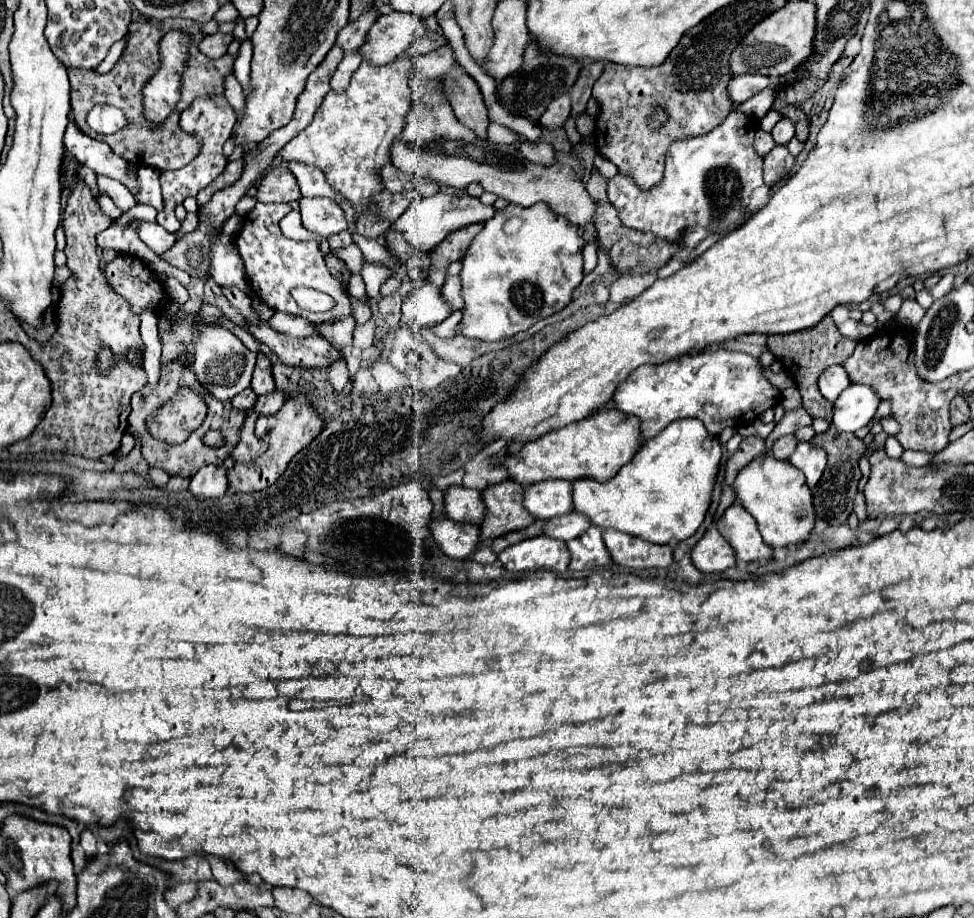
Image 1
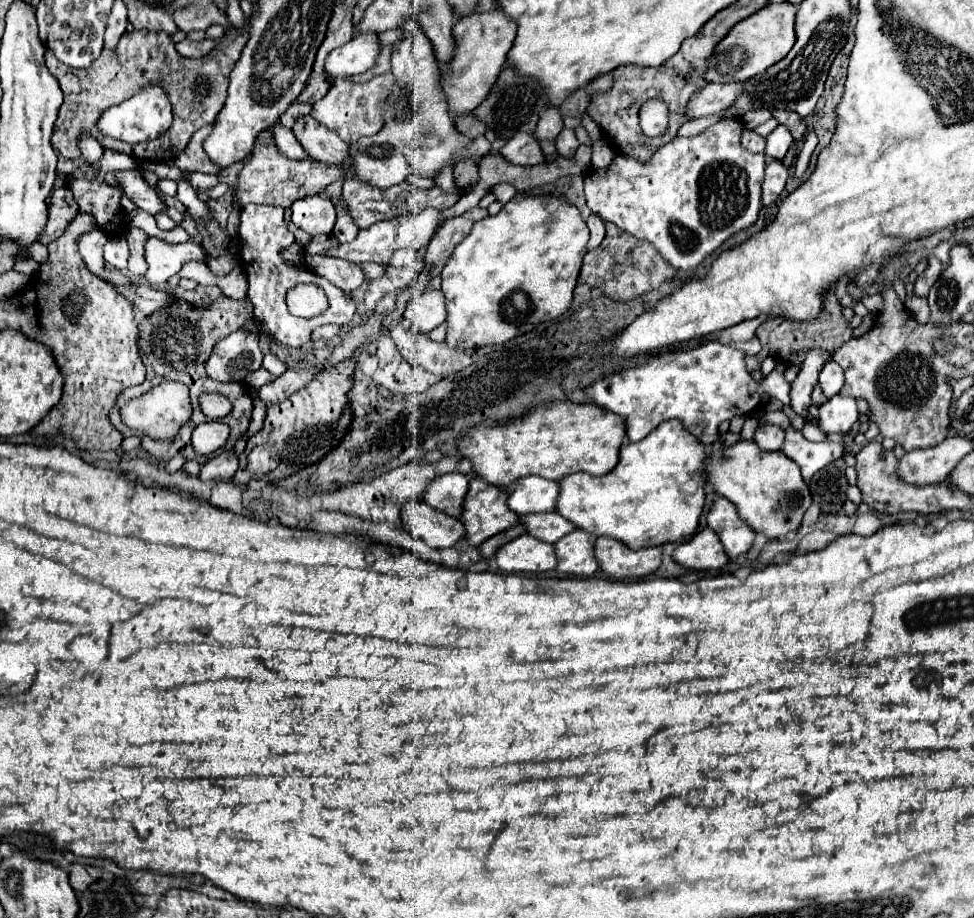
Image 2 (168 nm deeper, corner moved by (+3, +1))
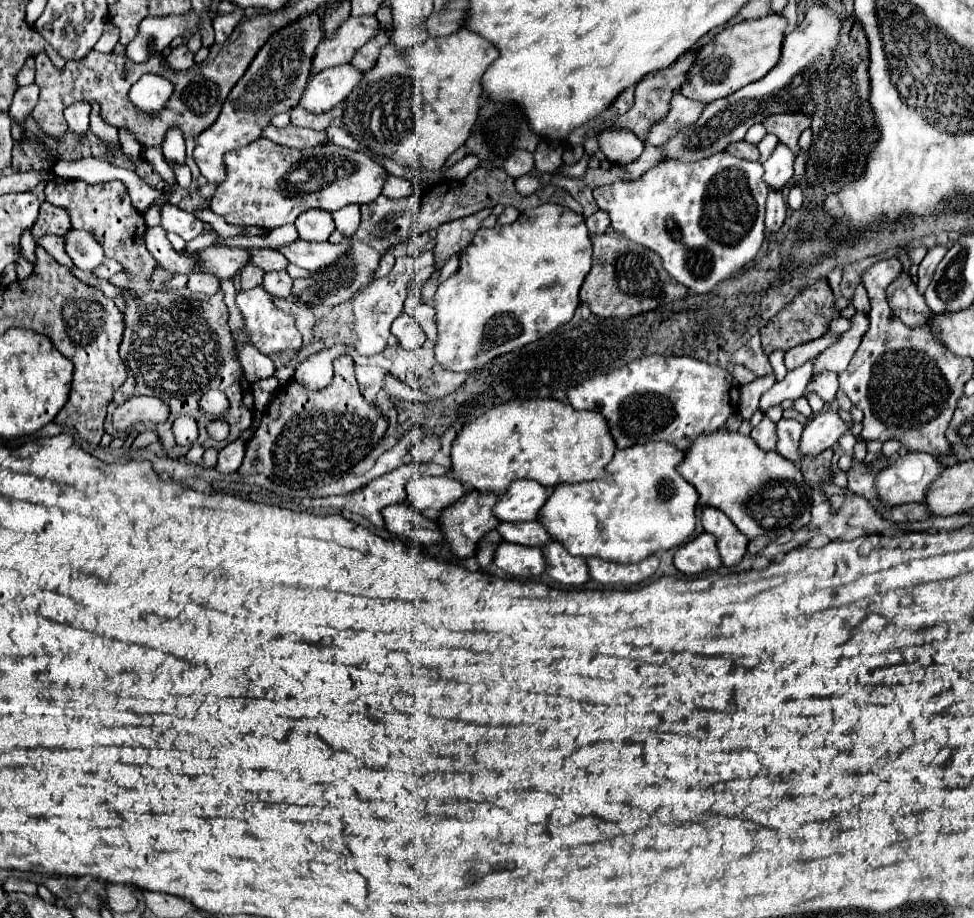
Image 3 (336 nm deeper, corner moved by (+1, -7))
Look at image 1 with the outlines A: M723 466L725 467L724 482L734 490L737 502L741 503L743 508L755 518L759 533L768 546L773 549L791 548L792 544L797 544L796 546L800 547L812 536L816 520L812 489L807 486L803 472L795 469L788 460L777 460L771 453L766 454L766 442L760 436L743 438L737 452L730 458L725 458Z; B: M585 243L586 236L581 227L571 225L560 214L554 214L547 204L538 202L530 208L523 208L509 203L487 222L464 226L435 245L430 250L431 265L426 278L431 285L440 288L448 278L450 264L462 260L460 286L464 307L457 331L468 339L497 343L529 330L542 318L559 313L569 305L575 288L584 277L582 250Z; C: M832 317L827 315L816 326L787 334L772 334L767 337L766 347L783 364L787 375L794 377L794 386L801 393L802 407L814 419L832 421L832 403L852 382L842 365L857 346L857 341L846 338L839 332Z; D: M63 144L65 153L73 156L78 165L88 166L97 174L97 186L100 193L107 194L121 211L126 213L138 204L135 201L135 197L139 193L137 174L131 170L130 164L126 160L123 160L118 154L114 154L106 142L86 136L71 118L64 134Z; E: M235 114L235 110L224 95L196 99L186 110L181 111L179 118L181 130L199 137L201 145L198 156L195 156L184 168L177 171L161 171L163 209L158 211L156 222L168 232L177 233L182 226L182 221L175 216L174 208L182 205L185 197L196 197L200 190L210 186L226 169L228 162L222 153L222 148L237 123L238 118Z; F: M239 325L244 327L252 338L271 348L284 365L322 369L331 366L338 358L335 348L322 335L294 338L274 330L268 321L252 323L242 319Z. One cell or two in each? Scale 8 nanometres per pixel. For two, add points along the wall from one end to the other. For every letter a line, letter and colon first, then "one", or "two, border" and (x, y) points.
A: two, border (765, 453), (755, 455), (736, 474), (732, 487)
B: two, border (484, 223), (466, 247), (462, 259)
C: two, border (841, 365), (833, 364), (827, 367), (819, 375), (817, 381), (820, 393), (831, 403)
D: two, border (97, 175), (104, 174), (115, 179), (134, 197)
E: one
F: one

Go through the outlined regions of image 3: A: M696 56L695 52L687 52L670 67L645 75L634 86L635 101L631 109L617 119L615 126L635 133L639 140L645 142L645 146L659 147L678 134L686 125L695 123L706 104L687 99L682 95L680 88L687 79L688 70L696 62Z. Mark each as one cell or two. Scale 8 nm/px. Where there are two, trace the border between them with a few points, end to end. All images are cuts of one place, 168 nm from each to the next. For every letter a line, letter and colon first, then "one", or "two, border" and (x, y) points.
A: two, border (680, 92), (671, 97), (663, 117), (647, 130), (645, 141)

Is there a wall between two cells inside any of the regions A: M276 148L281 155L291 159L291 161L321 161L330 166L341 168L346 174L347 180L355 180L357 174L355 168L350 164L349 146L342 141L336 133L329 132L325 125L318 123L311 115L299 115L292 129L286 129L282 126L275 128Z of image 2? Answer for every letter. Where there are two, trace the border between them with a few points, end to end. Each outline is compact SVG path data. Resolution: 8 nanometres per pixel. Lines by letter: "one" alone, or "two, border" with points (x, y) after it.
A: two, border (291, 129), (298, 142), (316, 160)

